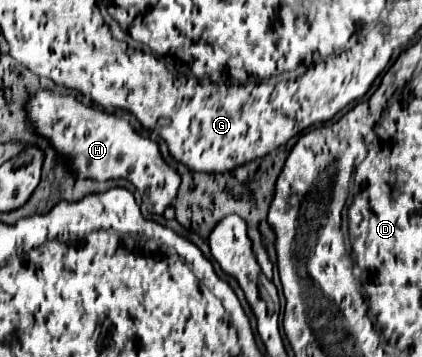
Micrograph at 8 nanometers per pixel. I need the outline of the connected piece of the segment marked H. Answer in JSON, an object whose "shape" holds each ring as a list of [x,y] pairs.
{"shape":[[[40,91],[28,101],[28,117],[36,131],[50,139],[58,155],[70,157],[72,169],[78,177],[92,177],[96,181],[118,177],[128,179],[140,191],[142,203],[150,213],[164,213],[166,219],[174,217],[174,207],[168,205],[176,197],[180,175],[166,165],[158,145],[148,137],[138,135],[128,121],[96,107],[88,107],[74,97],[56,95],[50,91]]]}

